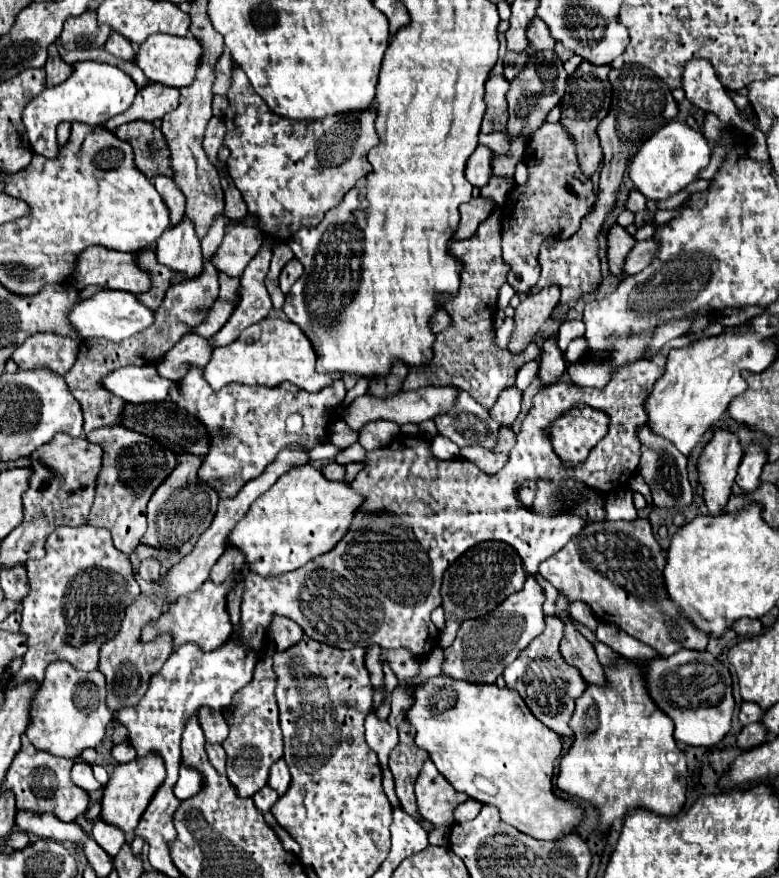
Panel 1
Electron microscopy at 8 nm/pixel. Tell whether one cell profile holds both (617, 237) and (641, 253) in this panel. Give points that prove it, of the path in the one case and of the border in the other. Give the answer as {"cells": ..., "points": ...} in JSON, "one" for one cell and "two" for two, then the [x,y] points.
{"cells":"two","points":[[621,277],[622,266],[624,265],[625,257],[629,254],[629,251],[632,249],[632,246],[635,245],[636,242]]}

